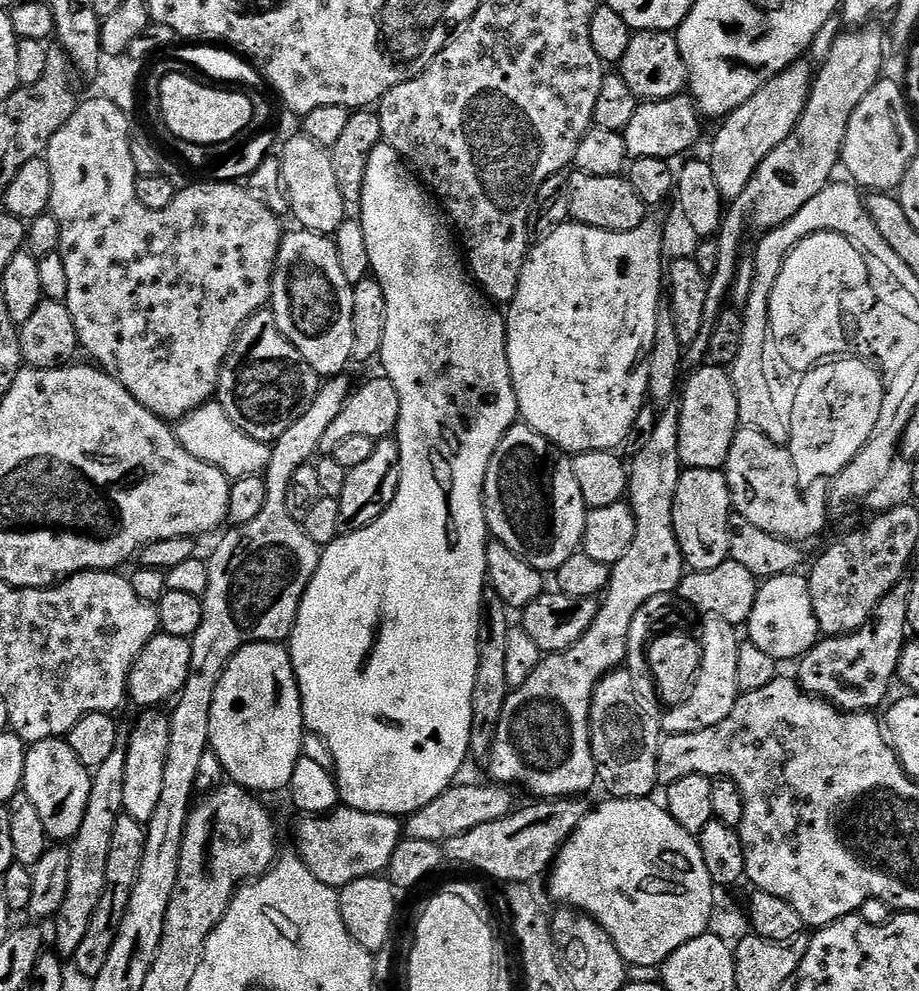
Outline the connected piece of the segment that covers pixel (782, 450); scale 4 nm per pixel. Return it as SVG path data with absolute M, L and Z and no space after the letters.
M741 427L734 434L726 475L735 515L766 534L789 542L812 540L828 524L828 485L823 480L816 480L803 488L787 447L775 444L756 428Z

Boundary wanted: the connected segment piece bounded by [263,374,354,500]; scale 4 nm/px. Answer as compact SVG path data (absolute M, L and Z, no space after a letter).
M341 374L325 379L320 385L314 402L310 402L310 410L306 410L306 414L302 414L302 418L298 418L298 422L294 422L294 426L290 426L290 430L286 430L286 434L279 436L271 445L272 457L269 459L263 477L268 493L275 500L286 500L286 486L290 486L290 478L294 470L309 463L313 459L312 455L318 450L321 451L326 430L330 430L330 422L334 422L334 418L342 414L342 406L354 391L354 384L351 384L346 376Z

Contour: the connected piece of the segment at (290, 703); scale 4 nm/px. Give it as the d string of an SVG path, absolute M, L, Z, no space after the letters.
M280 642L245 644L236 651L214 690L208 739L211 755L216 755L217 762L224 767L231 783L253 794L276 792L279 788L284 790L289 787L295 764L305 751L304 736L306 729L300 705L300 687L296 681L296 672L292 669L289 649Z

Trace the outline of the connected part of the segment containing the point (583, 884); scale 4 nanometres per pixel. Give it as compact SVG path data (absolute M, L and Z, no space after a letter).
M608 798L605 804L595 805L560 849L547 877L549 894L561 900L561 905L587 912L602 925L625 964L633 969L663 965L674 950L705 935L712 912L714 885L702 862L697 837L678 826L667 807L659 808L654 801Z

